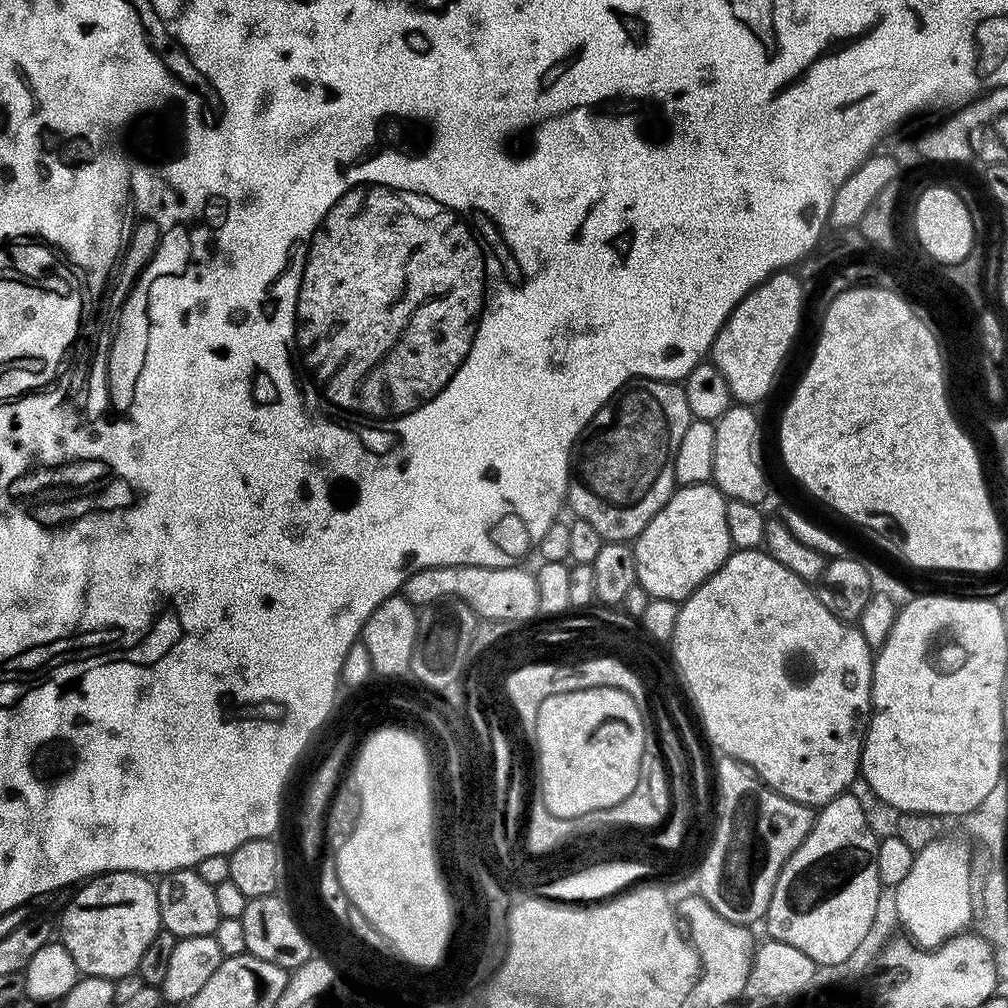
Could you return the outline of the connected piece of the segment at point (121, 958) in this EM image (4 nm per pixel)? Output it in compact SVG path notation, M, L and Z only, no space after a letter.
M106 872L73 891L77 892L60 916L58 940L70 950L77 973L115 982L139 969L146 946L162 930L156 884L148 880L138 872Z

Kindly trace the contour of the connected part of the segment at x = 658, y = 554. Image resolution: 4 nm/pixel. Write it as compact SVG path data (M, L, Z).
M690 484L677 487L671 498L634 541L636 582L649 598L683 602L726 562L733 551L726 530L728 500L716 485Z

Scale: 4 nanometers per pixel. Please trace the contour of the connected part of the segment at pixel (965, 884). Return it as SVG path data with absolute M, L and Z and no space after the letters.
M949 838L935 840L912 857L911 869L902 882L894 886L898 921L917 947L937 948L951 937L960 935L971 924L976 906L971 900L970 854L960 852L959 844Z

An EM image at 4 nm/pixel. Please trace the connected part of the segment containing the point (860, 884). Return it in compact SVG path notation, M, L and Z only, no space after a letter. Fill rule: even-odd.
M852 795L836 796L815 813L810 834L800 843L798 850L794 850L778 874L768 907L767 935L794 946L794 950L802 950L802 954L806 954L817 965L846 962L851 958L874 921L882 891L878 878L878 836L872 833L859 798Z

